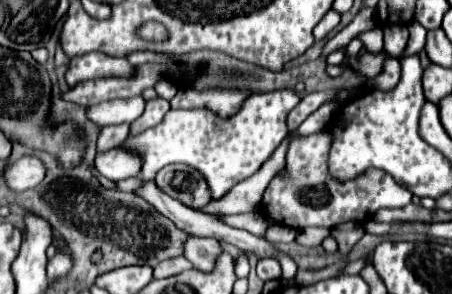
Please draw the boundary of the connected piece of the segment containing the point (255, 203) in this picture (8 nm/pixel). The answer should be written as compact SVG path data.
M288 135L284 141L278 146L271 157L262 165L262 169L252 175L250 179L238 183L236 187L232 187L222 199L218 201L210 201L204 209L204 213L212 213L216 217L222 215L236 215L236 213L252 213L260 209L262 203L262 193L268 187L268 183L272 181L272 177L285 166L285 157L290 141L294 137Z

